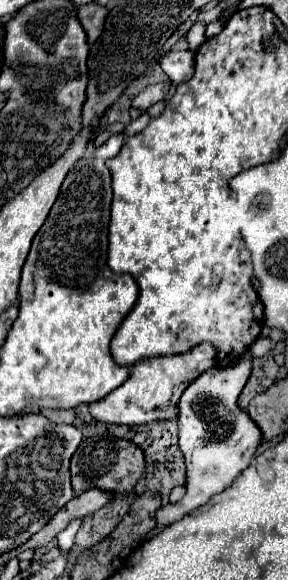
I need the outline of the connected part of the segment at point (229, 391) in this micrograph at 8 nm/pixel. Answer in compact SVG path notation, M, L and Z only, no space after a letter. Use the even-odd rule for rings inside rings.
M250 350L238 356L238 364L230 368L212 366L202 376L192 380L178 402L178 424L180 424L180 440L178 446L184 454L186 462L186 494L176 504L164 504L156 512L156 526L164 528L194 508L208 502L210 496L222 492L226 484L230 486L232 480L252 462L260 442L262 432L250 420L248 412L238 406L238 396L246 386L252 370L252 354ZM228 450L228 452L224 452Z

